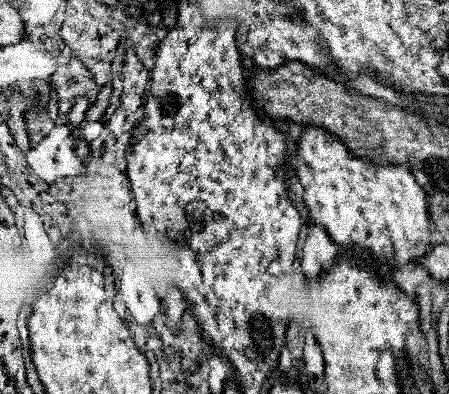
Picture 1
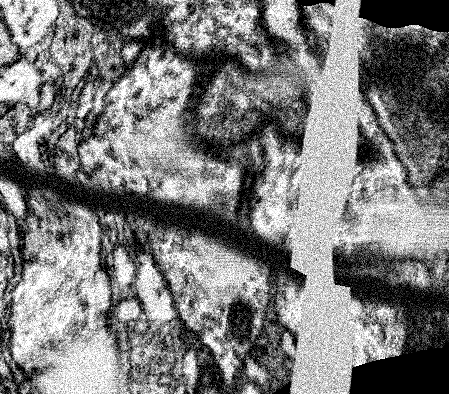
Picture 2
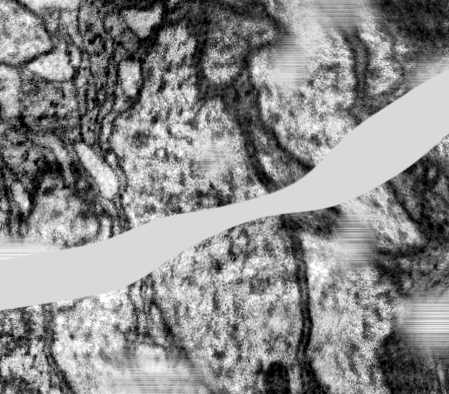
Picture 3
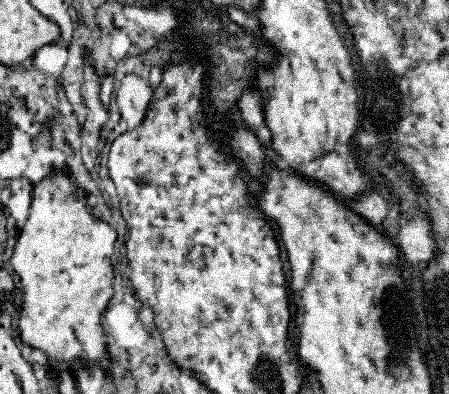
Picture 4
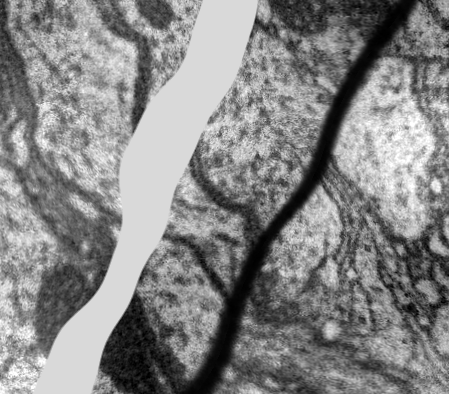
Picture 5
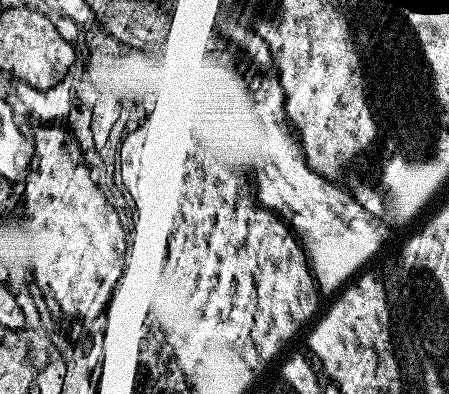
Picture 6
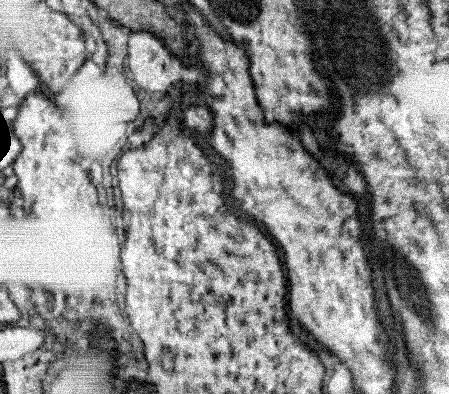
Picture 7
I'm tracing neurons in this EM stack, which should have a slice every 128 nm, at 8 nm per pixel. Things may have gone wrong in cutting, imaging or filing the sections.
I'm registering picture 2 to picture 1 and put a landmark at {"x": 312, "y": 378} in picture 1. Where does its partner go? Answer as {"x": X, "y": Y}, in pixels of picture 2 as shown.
{"x": 287, "y": 350}

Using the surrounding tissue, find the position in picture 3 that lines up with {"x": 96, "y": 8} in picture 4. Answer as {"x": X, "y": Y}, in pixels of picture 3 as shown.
{"x": 97, "y": 17}

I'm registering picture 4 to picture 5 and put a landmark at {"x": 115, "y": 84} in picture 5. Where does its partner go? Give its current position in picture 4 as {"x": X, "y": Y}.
{"x": 314, "y": 314}

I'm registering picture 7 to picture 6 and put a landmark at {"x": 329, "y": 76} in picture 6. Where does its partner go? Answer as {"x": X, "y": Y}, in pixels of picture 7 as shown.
{"x": 296, "y": 66}

